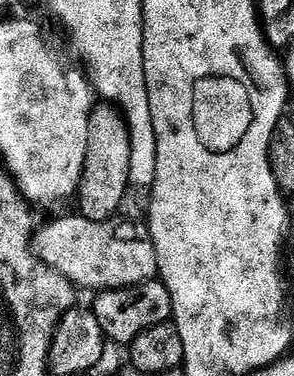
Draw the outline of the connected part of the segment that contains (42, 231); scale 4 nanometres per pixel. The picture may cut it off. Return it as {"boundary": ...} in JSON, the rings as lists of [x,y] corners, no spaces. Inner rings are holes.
{"boundary":[[[79,214],[64,216],[61,220],[52,220],[49,224],[42,225],[41,228],[39,225],[35,229],[30,247],[38,260],[41,260],[46,266],[58,270],[58,274],[62,274],[80,290],[84,290],[84,288],[96,288],[95,290],[129,288],[135,284],[143,284],[155,279],[159,275],[157,252],[154,250],[147,225],[140,224],[139,227],[128,220],[119,220],[94,222],[88,221]]]}

